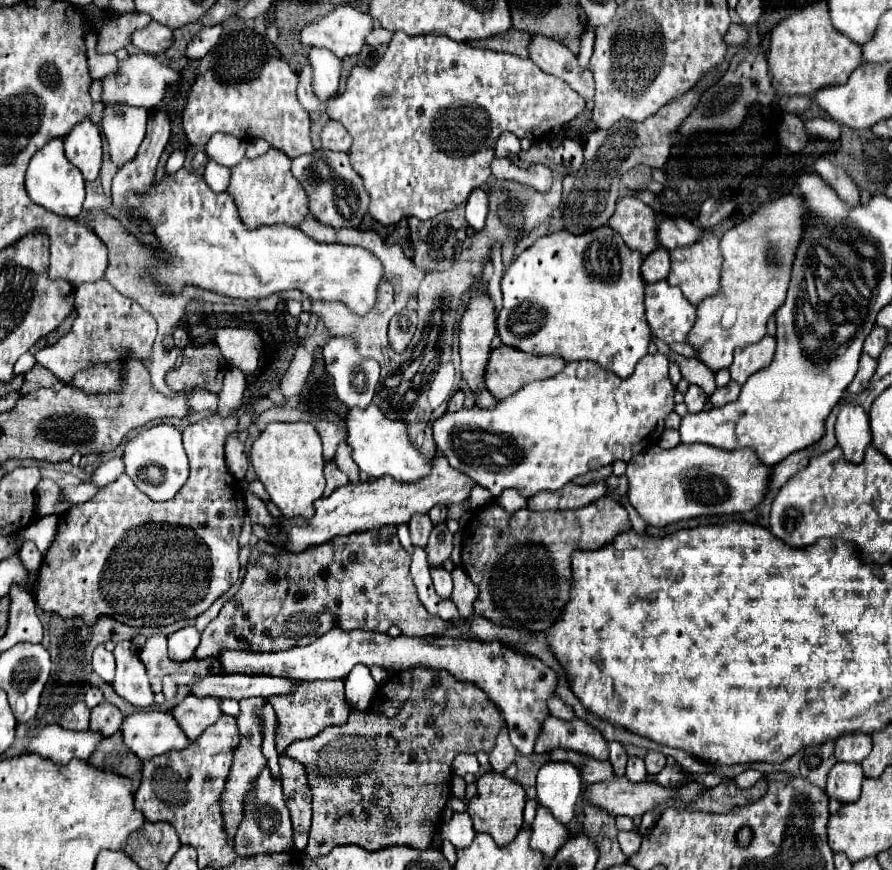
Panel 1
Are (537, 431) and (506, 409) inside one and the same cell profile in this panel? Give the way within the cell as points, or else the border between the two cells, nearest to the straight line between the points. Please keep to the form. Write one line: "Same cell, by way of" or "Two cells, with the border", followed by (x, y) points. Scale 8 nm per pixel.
Same cell, by way of (519, 423)

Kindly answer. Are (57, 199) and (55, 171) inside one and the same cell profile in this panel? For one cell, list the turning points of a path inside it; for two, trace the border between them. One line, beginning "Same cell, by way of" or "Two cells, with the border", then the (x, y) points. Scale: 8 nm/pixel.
Same cell, by way of (62, 199)

